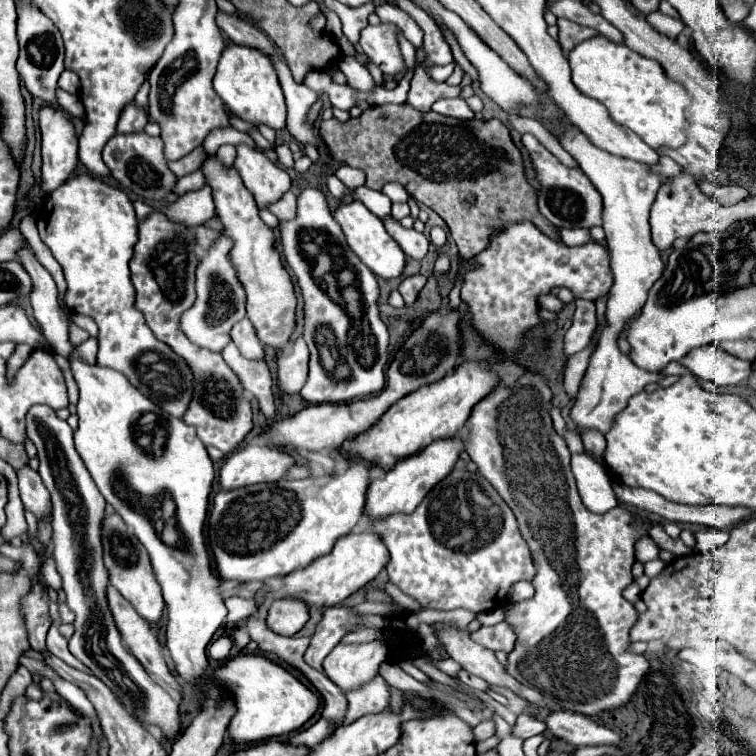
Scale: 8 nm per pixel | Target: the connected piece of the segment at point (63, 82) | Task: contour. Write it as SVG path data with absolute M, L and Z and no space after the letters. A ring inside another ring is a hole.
M64 70L64 72L62 72L58 86L60 86L62 90L70 92L70 94L78 94L78 92L80 92L80 80L78 80L78 76L76 76L72 70Z

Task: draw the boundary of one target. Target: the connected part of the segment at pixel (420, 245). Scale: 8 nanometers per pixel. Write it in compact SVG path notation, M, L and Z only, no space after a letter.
M392 216L384 218L382 222L384 222L388 234L398 242L398 246L402 248L402 252L404 252L408 258L422 260L422 258L428 254L428 246L430 246L430 242L428 242L428 238L426 238L424 234L416 232L414 228L410 228L410 230L402 228Z

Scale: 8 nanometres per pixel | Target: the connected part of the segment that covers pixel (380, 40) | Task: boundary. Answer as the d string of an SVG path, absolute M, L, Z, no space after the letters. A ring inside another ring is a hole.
M382 22L378 26L366 26L360 32L362 50L386 76L400 76L406 68L404 56L398 46L400 32L402 30L396 24L388 22Z

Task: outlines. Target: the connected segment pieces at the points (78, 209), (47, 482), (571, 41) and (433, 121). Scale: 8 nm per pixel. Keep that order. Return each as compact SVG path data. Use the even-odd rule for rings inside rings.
M82 172L50 192L38 212L42 212L36 216L40 238L64 270L68 284L66 306L94 318L98 324L100 350L96 364L122 372L146 398L168 414L182 418L194 396L194 374L182 356L150 332L144 316L134 308L128 262L136 242L138 218L130 198L120 188Z
M34 404L26 414L26 436L34 442L40 456L40 474L44 486L52 498L52 546L54 546L54 562L64 580L66 604L76 614L74 620L74 636L68 640L70 652L84 662L94 676L98 676L124 704L134 718L158 726L164 736L174 738L180 730L178 720L178 704L176 700L164 692L152 676L144 670L144 666L122 646L120 634L114 626L112 614L106 606L106 586L108 574L102 562L102 544L98 534L98 522L102 522L104 514L104 498L98 494L98 488L86 470L80 454L74 448L72 428L66 420L58 418L56 412L46 404Z
M558 18L558 28L560 28L558 42L560 42L560 46L562 46L564 52L572 50L578 42L584 42L584 40L588 40L588 38L592 38L592 36L598 34L596 30L590 30L586 26L574 24L574 22L566 20L566 18Z
M382 104L372 106L370 110L366 110L358 118L350 118L348 122L322 120L320 138L328 148L326 164L330 168L346 164L362 170L366 174L366 186L372 190L382 190L384 184L398 182L418 204L424 204L438 216L442 216L452 232L460 258L474 258L486 248L488 238L496 230L516 220L530 220L550 238L560 239L556 228L546 218L542 218L537 206L537 191L528 184L524 174L522 154L514 146L508 128L498 118L458 120L436 114L434 110L420 112L410 104Z

